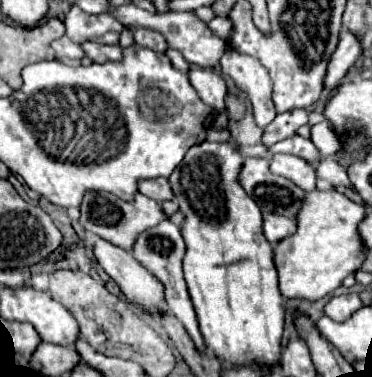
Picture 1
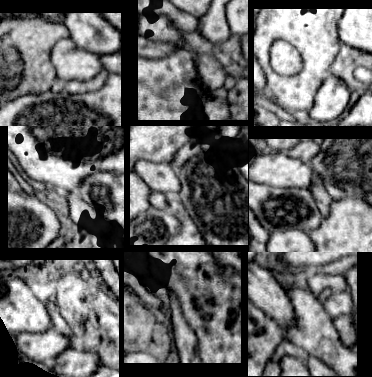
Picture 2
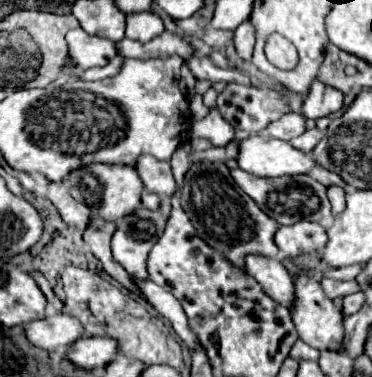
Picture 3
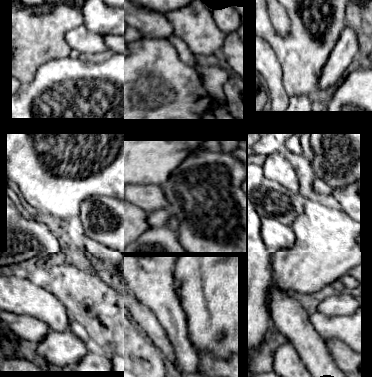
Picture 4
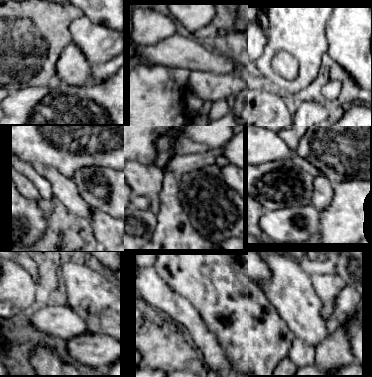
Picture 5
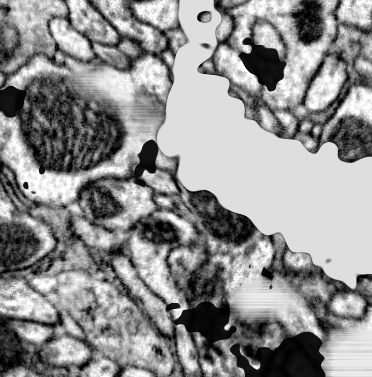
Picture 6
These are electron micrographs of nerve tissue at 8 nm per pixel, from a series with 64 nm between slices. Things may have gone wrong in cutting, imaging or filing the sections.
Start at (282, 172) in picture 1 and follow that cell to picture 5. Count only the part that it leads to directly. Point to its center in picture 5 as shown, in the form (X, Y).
(254, 145)

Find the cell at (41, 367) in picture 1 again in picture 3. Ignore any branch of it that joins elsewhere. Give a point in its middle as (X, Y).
(92, 353)

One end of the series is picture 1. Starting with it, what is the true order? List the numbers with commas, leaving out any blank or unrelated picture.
1, 4, 6, 2, 3, 5

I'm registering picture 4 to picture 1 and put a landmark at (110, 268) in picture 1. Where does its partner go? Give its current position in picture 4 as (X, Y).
(104, 263)

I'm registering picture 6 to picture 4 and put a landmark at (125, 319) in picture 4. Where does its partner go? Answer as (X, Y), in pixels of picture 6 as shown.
(138, 312)

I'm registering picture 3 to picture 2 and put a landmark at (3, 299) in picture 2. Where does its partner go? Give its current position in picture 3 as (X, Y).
(4, 290)

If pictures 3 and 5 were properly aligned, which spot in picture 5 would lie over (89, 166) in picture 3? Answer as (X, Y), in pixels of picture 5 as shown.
(97, 173)

